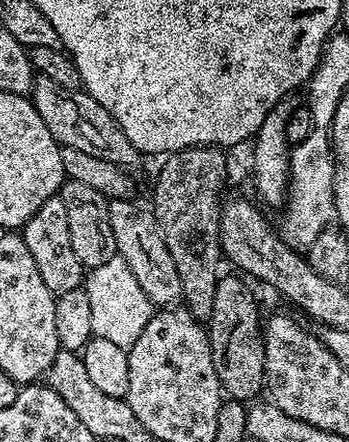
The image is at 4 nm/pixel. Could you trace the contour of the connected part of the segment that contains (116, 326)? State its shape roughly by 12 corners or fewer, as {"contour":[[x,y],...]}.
{"contour":[[127,261],[84,276],[93,335],[126,349],[155,306]]}

